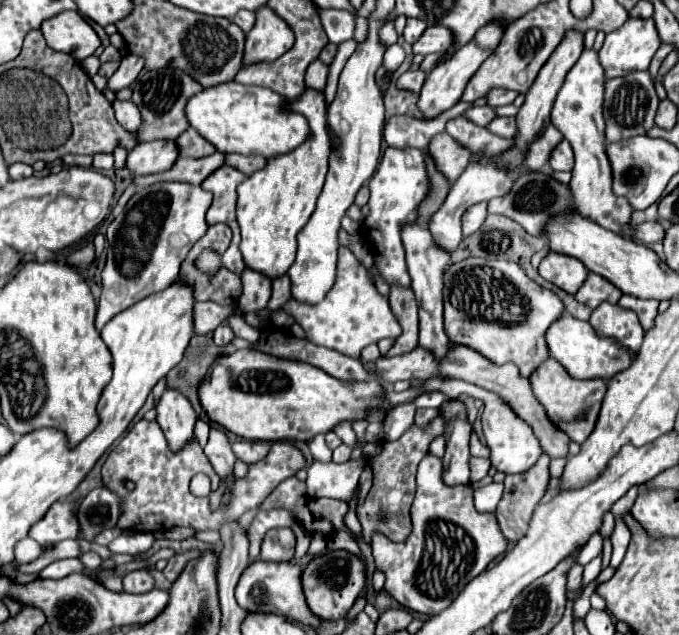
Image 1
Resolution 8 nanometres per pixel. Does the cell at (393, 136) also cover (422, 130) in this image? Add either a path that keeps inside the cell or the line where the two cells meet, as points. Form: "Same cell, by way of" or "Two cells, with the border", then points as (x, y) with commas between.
Same cell, by way of (410, 133)

